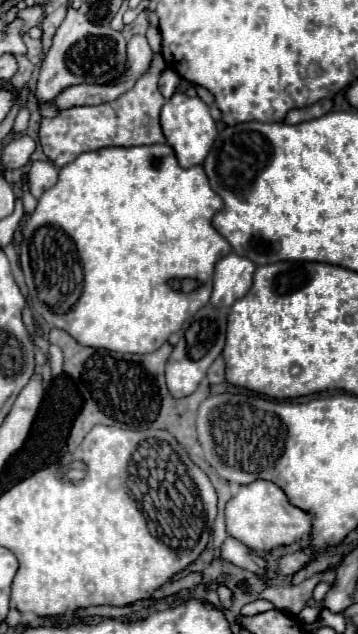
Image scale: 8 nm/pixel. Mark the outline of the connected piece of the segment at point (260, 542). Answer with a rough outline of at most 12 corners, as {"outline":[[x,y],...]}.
{"outline":[[268,480],[226,502],[226,530],[252,550],[288,546],[312,518]]}

